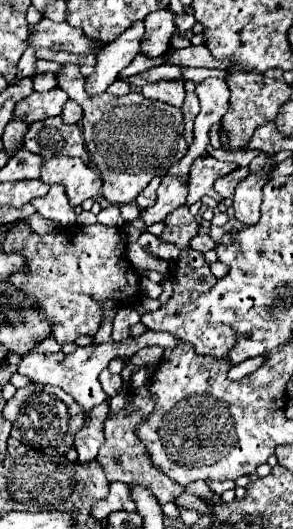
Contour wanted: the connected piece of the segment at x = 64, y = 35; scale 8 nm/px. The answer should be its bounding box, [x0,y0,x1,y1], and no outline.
[30,19,106,55]

